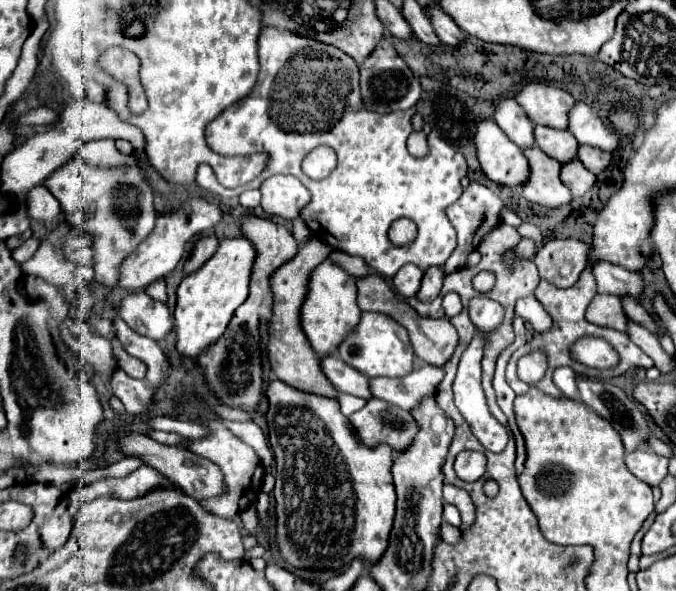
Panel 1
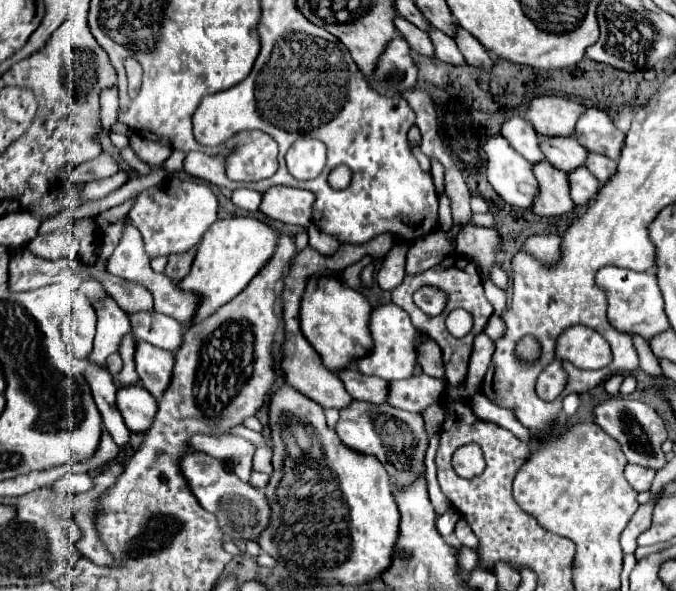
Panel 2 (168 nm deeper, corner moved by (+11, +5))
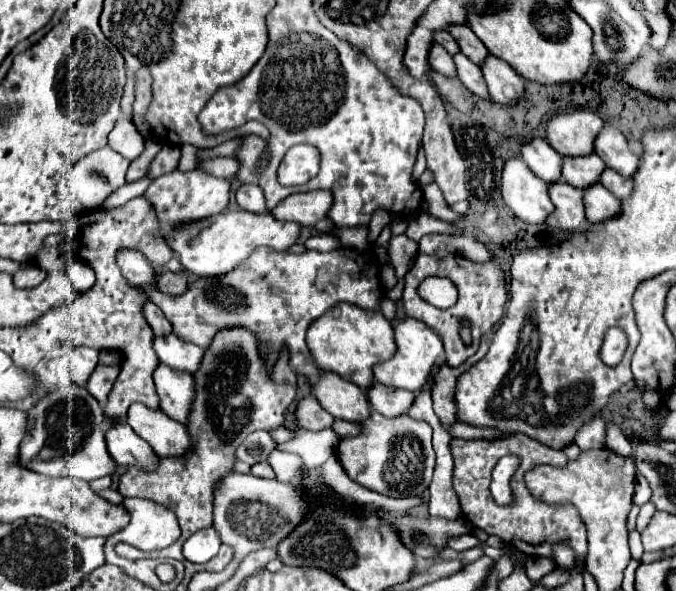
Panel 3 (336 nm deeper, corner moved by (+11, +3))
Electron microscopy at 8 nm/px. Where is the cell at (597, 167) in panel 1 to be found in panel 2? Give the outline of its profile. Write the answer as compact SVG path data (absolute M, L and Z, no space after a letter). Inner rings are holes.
M589 151L589 161L585 161L585 167L597 177L597 181L603 185L613 173L615 173L615 167L617 167L617 161L601 155L601 153L591 153Z

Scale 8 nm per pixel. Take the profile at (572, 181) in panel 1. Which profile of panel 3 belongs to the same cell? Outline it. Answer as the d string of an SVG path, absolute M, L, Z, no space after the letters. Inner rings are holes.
M601 183L589 187L583 191L585 201L585 213L587 221L591 225L605 223L609 219L615 219L621 213L621 201L615 199L613 193L609 193Z

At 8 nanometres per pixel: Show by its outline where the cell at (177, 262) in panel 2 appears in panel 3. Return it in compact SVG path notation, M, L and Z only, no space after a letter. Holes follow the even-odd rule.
M163 273L157 281L157 287L167 293L167 295L183 295L187 291L187 285L189 285L189 275L187 273Z

